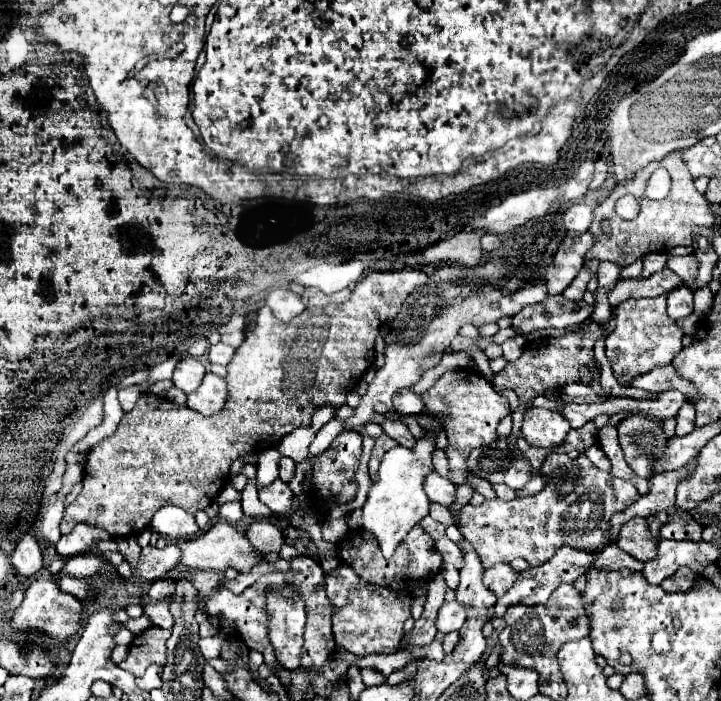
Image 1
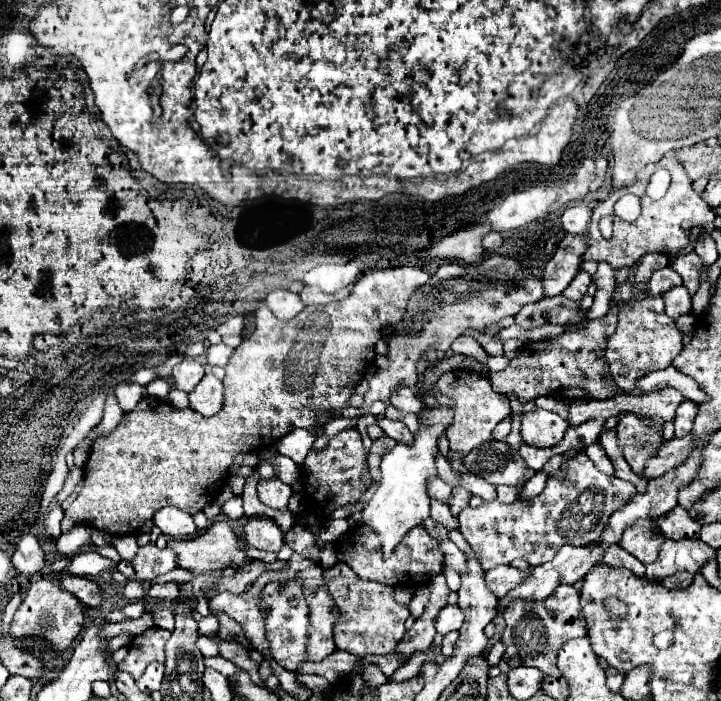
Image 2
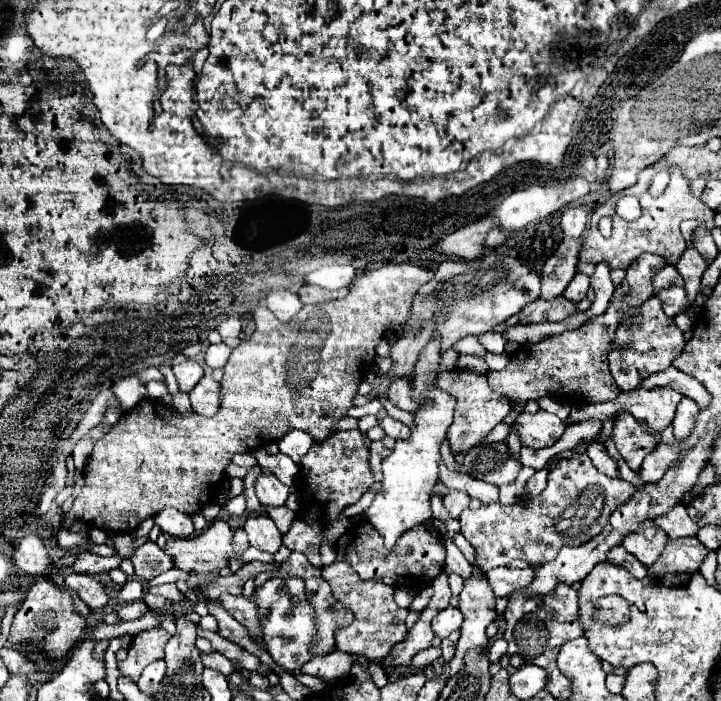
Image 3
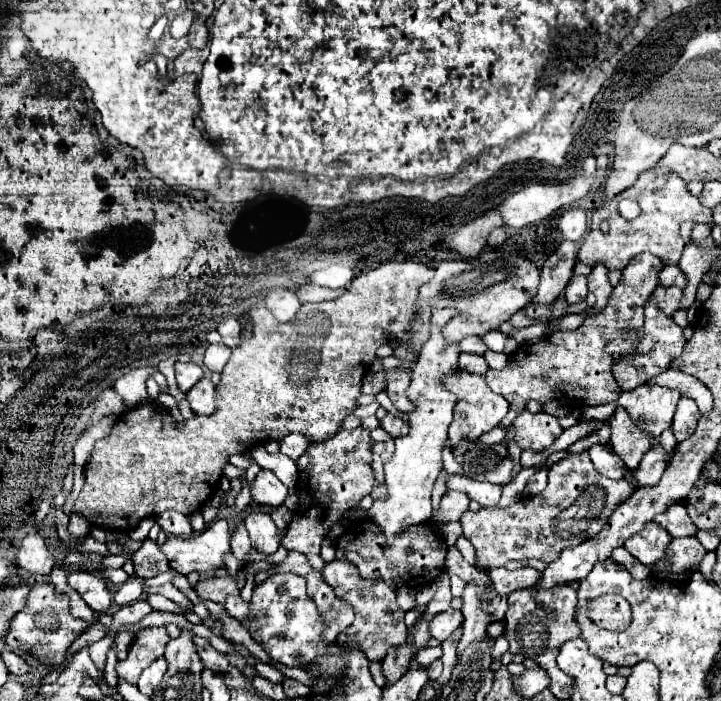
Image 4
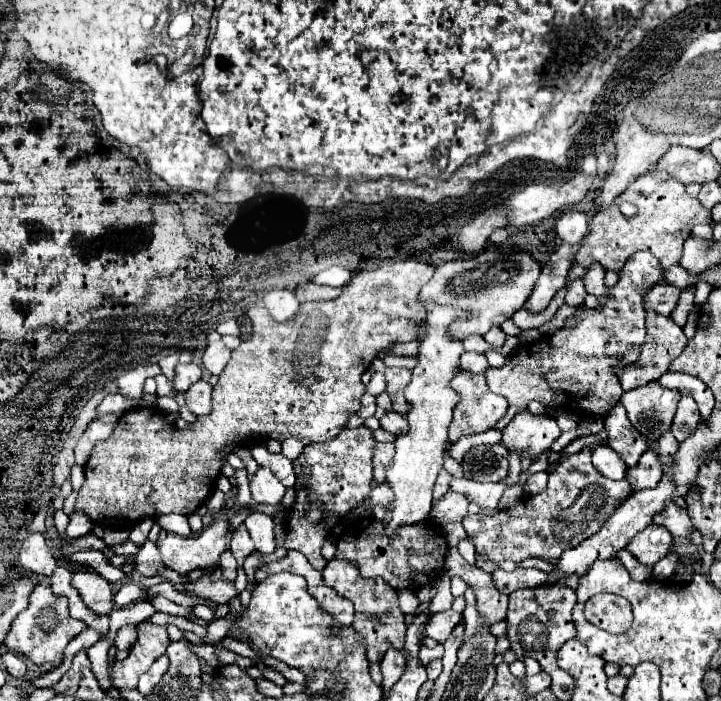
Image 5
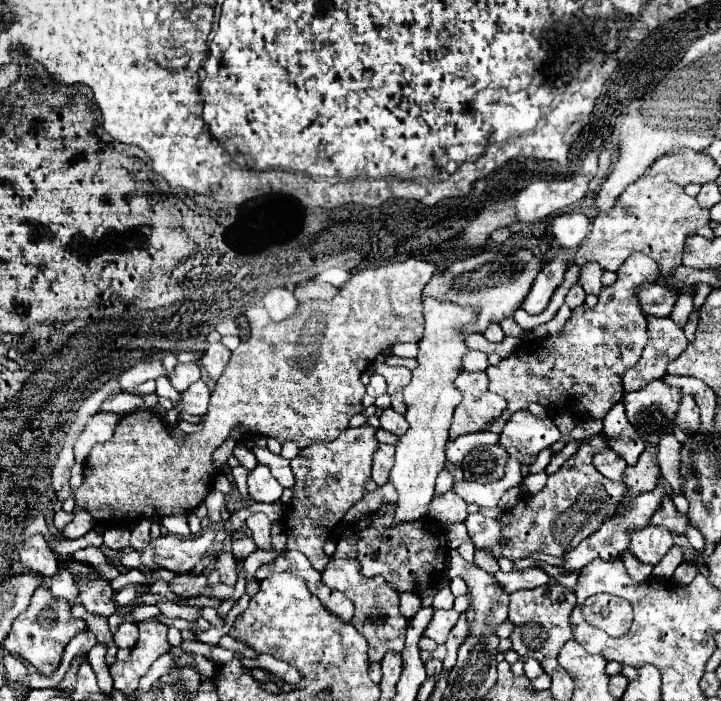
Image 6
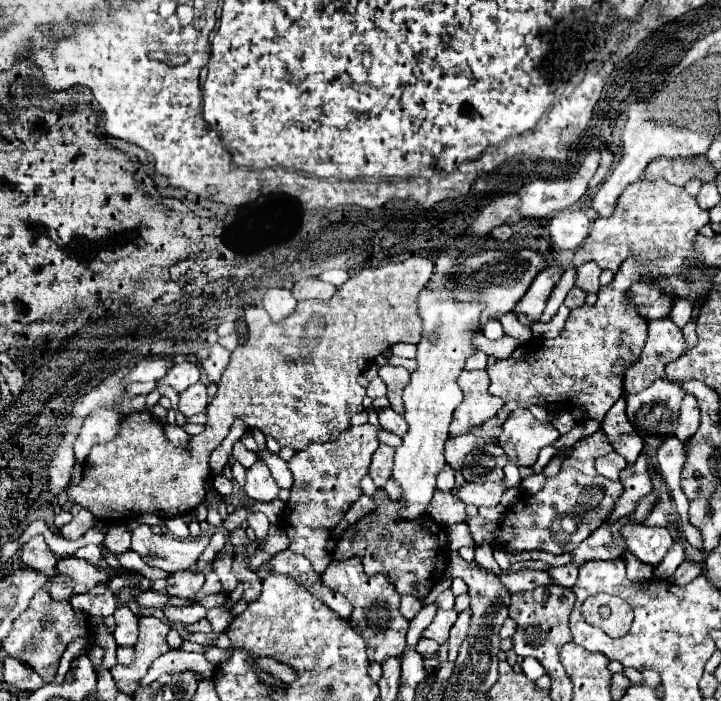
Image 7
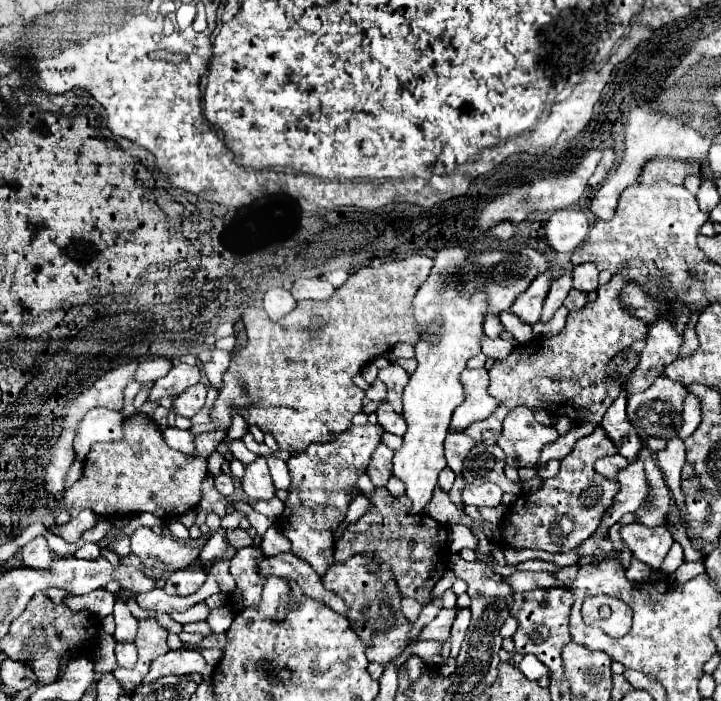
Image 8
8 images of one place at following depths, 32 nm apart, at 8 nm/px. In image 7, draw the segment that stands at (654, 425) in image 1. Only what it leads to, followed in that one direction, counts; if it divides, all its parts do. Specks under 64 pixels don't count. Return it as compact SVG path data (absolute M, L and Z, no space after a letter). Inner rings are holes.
M624 396L606 412L606 416L602 420L602 430L608 436L614 450L620 456L624 456L628 460L628 464L634 464L636 458L640 456L642 448L644 448L644 442L626 418Z

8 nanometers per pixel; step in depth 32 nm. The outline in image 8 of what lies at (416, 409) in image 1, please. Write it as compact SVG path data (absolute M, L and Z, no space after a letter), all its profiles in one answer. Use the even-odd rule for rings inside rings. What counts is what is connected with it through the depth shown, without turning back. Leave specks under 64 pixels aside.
M386 366L386 368L382 368L380 370L380 376L378 376L384 384L386 384L386 388L388 388L388 396L386 396L386 400L394 406L394 410L398 412L398 414L402 414L402 390L404 390L404 386L408 384L408 374L406 374L406 370L404 368L400 368L400 366Z

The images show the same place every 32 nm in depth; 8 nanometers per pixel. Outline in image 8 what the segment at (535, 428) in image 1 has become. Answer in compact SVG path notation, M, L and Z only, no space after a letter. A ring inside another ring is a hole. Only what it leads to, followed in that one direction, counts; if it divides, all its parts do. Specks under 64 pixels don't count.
M514 408L502 422L498 446L506 454L506 464L512 468L534 468L546 444L558 438L556 428L546 428L536 422L528 408Z

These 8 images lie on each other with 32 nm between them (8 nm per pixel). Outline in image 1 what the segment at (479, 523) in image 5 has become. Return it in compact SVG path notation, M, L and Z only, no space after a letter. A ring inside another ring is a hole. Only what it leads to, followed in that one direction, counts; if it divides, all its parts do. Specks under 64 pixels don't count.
M584 454L576 458L576 468L580 468L580 484L568 494L568 496L556 496L556 488L544 488L536 496L524 496L524 498L514 498L512 502L504 502L500 498L494 500L484 500L480 506L464 506L460 510L460 532L462 536L472 544L476 550L480 562L484 568L492 568L494 564L510 564L514 558L524 558L530 566L540 566L548 562L558 548L562 546L572 546L580 550L598 550L608 544L606 532L610 530L610 518L616 512L622 512L626 506L630 506L638 492L636 488L620 480L608 472L598 470Z

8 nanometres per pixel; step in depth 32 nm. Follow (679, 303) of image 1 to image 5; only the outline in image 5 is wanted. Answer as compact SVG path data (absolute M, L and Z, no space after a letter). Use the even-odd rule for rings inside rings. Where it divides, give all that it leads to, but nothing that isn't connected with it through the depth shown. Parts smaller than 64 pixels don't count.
M656 284L644 296L644 310L652 308L654 312L670 316L678 304L678 296L680 296L680 290L676 286Z

